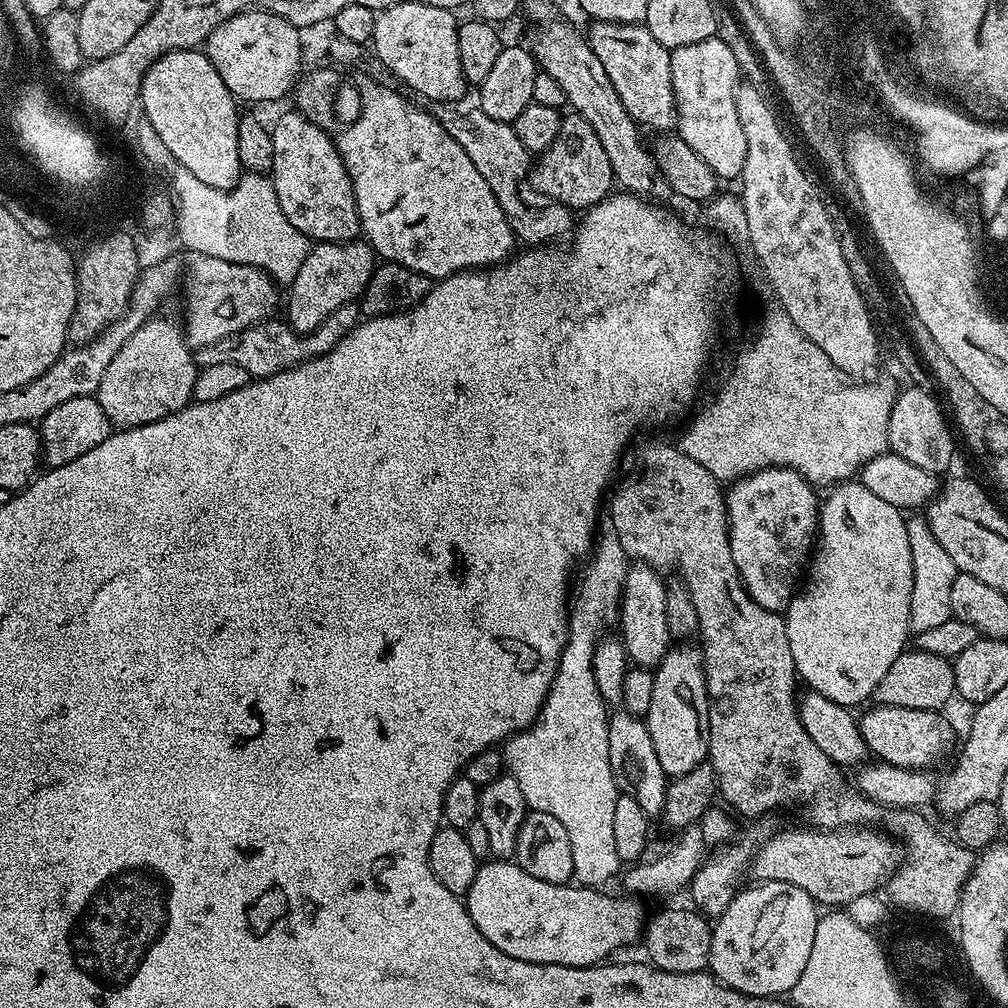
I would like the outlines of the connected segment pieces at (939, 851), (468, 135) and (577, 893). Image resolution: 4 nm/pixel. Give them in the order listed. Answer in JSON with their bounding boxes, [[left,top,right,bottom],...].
[[610,440,974,916],[436,104,574,246],[466,858,646,968]]

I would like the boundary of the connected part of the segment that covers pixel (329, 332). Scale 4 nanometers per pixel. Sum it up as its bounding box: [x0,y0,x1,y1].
[194,303,362,378]

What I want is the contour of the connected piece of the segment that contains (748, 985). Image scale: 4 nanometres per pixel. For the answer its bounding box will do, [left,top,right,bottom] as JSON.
[710,881,818,998]

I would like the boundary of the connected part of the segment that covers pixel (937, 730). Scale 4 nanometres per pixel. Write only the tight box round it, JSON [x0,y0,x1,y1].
[858,704,952,770]

